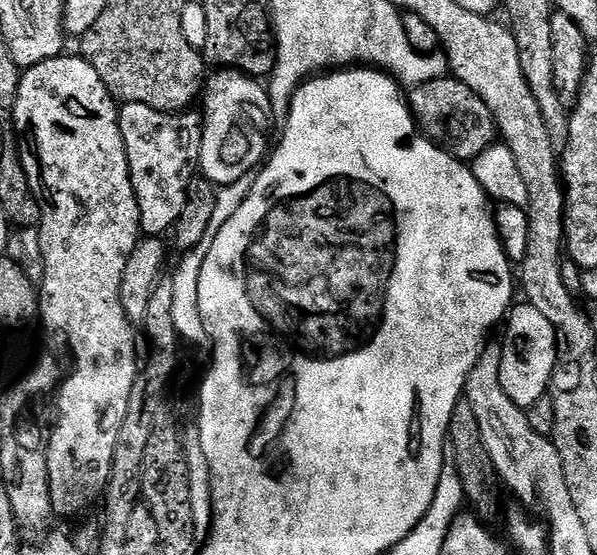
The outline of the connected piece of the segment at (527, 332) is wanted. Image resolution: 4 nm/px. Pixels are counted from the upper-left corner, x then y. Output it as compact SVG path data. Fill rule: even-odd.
M517 305L507 316L509 328L501 343L501 380L503 393L523 409L535 405L535 401L546 398L553 381L553 370L557 364L557 338L553 326L543 313L528 305Z

